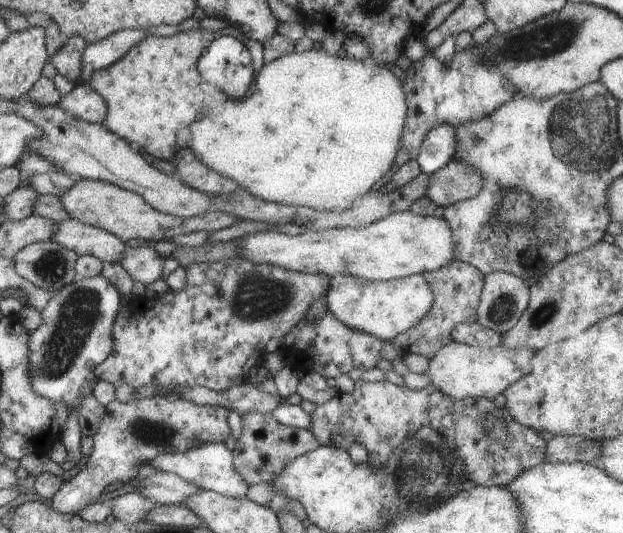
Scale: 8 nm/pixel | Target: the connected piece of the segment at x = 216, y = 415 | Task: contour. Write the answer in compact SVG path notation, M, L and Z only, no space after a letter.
M148 396L138 399L137 397L124 404L115 399L106 407L106 414L102 419L100 429L94 438L94 450L86 459L86 466L82 464L80 472L68 482L64 482L60 491L51 499L50 505L54 510L62 514L77 515L78 511L86 506L96 503L96 500L105 492L105 488L111 484L119 483L120 486L132 481L138 475L138 466L147 465L164 452L185 452L192 446L200 446L206 442L226 441L231 436L228 425L229 410L222 406L196 405L194 402L179 399L178 397Z

